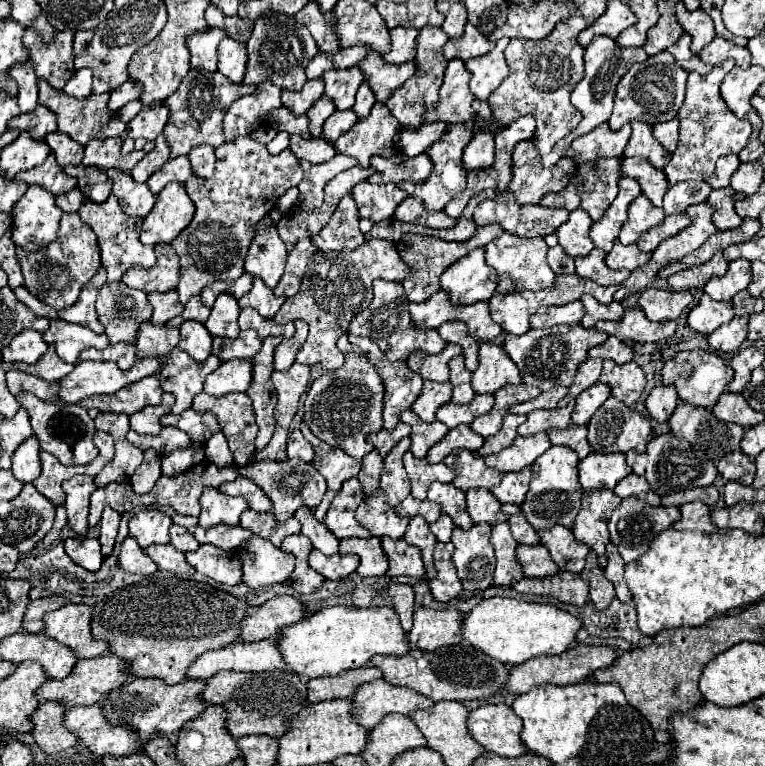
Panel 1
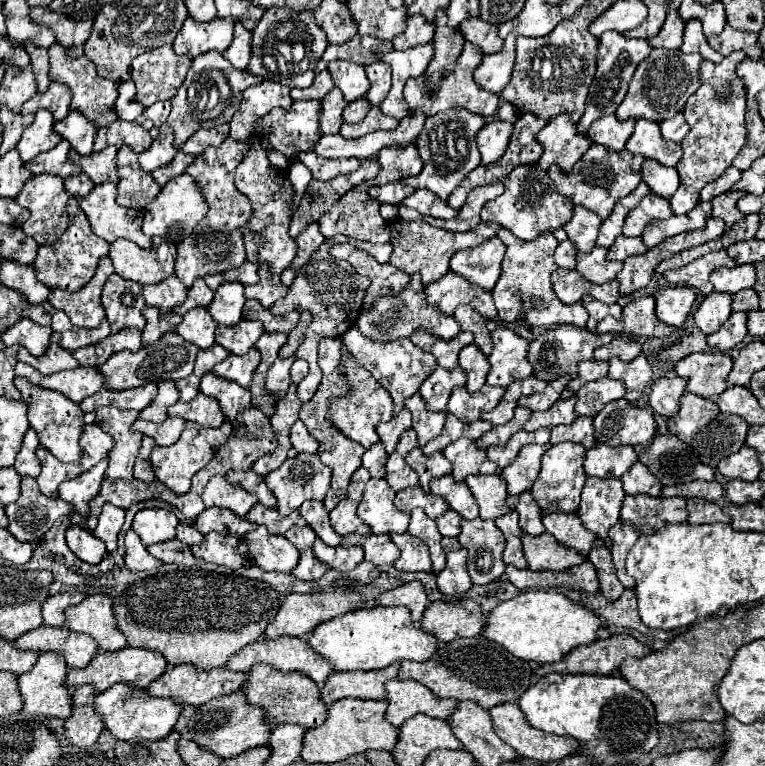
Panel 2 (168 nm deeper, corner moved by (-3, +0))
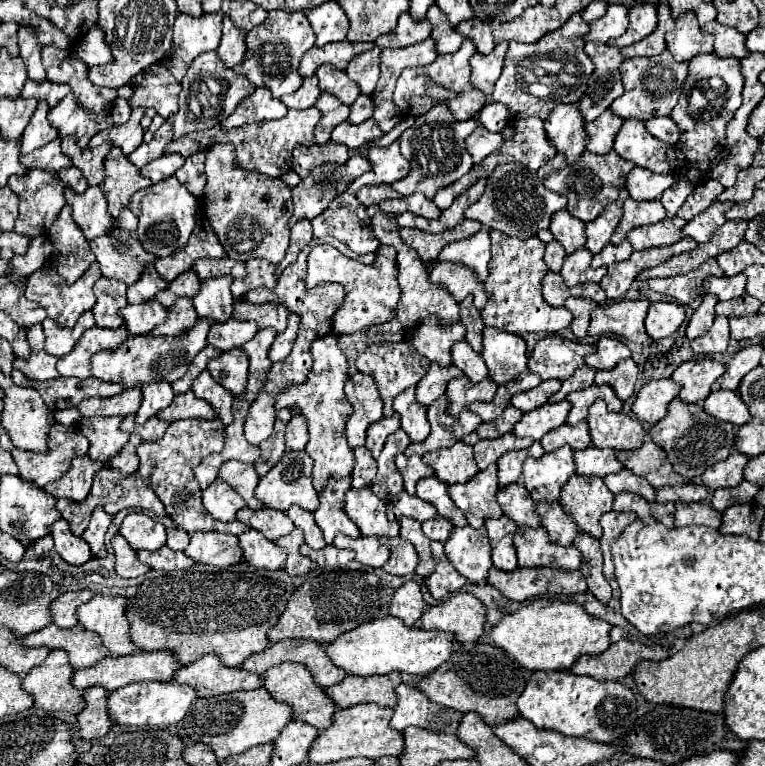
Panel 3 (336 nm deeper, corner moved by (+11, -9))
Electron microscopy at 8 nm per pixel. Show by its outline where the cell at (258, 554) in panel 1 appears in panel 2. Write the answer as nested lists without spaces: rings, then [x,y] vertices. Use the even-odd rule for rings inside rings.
[[[265,526],[249,532],[245,536],[251,560],[255,566],[267,572],[291,572],[299,562],[297,548],[287,542],[285,536],[269,534]]]

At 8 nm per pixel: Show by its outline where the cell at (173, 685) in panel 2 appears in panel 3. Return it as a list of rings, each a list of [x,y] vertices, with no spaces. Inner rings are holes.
[[[205,655],[203,659],[181,667],[175,681],[197,687],[199,697],[213,697],[239,689],[259,689],[263,685],[263,675],[249,673],[241,667],[227,667],[217,655]]]

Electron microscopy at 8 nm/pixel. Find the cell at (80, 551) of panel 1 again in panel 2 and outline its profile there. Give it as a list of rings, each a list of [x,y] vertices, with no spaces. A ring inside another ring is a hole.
[[[75,524],[67,530],[67,546],[77,558],[81,558],[87,564],[99,564],[107,554],[103,540],[95,538],[91,532]]]

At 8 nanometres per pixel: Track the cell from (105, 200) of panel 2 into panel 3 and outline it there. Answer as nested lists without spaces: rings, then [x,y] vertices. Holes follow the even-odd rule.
[[[89,187],[85,193],[75,193],[73,189],[65,189],[65,199],[73,207],[73,219],[81,227],[83,235],[91,241],[99,235],[109,233],[113,225],[123,225],[125,229],[135,231],[137,219],[125,221],[125,215],[119,219],[113,219],[107,211],[107,199],[99,187]]]

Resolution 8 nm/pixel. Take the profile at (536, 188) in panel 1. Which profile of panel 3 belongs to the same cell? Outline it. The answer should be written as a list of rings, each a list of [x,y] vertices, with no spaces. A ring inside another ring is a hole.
[[[565,103],[555,107],[551,115],[545,119],[545,131],[557,151],[565,153],[565,157],[573,163],[585,151],[585,127],[583,117],[579,113],[579,103]]]

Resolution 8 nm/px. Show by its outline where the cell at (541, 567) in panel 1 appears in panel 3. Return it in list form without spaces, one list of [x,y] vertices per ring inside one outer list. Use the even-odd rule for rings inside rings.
[[[519,527],[515,535],[515,549],[521,567],[565,567],[579,569],[581,553],[575,545],[557,545],[549,541],[545,527]]]

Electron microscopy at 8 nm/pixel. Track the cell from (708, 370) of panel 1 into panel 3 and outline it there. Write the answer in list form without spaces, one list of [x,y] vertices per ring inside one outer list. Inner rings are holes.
[[[697,359],[681,363],[671,379],[681,385],[679,397],[685,403],[701,403],[711,393],[711,383],[725,373],[725,365],[715,359]]]

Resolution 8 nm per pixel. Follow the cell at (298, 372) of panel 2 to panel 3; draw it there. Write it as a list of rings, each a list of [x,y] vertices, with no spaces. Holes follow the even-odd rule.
[[[325,335],[321,339],[315,339],[311,343],[311,355],[313,355],[313,369],[309,373],[309,379],[305,385],[299,387],[289,387],[289,391],[280,393],[275,400],[275,410],[297,405],[301,413],[309,419],[309,443],[305,451],[313,459],[313,487],[317,491],[323,489],[325,481],[329,477],[343,479],[353,473],[355,459],[353,459],[353,449],[347,445],[345,437],[345,423],[353,415],[353,407],[347,403],[345,397],[345,381],[347,381],[347,371],[349,371],[349,361],[337,347],[337,337],[335,335]]]

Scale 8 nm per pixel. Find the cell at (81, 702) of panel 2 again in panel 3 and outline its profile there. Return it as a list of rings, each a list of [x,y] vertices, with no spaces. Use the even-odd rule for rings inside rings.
[[[89,687],[85,691],[85,709],[77,717],[77,725],[81,731],[81,737],[85,741],[99,739],[107,735],[113,727],[113,721],[109,717],[109,707],[107,707],[109,691],[105,687]]]

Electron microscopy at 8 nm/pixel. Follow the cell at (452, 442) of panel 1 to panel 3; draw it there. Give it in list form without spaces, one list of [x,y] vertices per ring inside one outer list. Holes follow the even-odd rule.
[[[441,395],[427,407],[427,417],[431,423],[431,433],[425,441],[421,443],[411,443],[405,449],[405,455],[423,455],[435,449],[445,449],[455,445],[457,441],[463,439],[463,435],[471,433],[477,425],[483,423],[483,419],[469,409],[463,409],[459,415],[449,415],[449,399],[447,395]]]

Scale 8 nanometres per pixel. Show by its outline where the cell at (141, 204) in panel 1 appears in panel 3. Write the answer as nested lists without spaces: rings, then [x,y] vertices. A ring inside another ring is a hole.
[[[111,147],[111,151],[105,155],[105,179],[99,185],[109,201],[109,213],[117,217],[131,201],[131,197],[139,191],[151,185],[147,177],[141,177],[139,169],[121,153],[119,147]]]

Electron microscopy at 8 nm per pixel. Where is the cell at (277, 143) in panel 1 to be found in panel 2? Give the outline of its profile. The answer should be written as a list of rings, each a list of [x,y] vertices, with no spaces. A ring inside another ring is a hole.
[[[299,152],[297,154],[297,160],[303,162],[313,178],[321,180],[321,182],[327,182],[327,180],[333,180],[335,176],[339,174],[349,174],[349,172],[355,172],[359,168],[359,160],[357,158],[345,158],[345,160],[327,160],[327,158],[319,158],[315,152]]]

